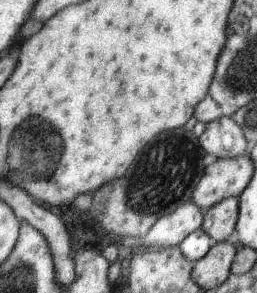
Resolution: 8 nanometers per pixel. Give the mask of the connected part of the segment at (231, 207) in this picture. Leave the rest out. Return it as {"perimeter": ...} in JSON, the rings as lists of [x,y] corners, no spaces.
{"perimeter":[[[230,197],[221,200],[218,204],[204,211],[204,232],[214,242],[232,240],[239,211],[239,197]]]}

